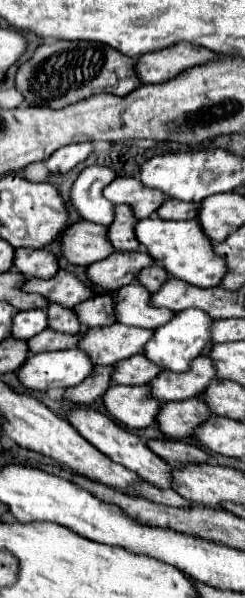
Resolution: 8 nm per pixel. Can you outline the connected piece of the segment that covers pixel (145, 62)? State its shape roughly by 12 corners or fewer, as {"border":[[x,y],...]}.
{"border":[[193,43],[141,55],[141,83],[163,83],[215,53]]}

